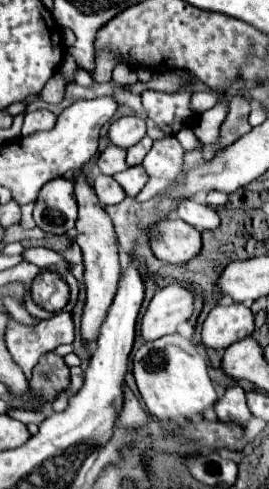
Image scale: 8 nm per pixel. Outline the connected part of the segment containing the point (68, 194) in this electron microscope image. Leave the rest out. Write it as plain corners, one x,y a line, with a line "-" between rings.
59,177
45,183
39,191
33,211
37,227
51,235
63,235
75,227
77,201
73,195
73,181

